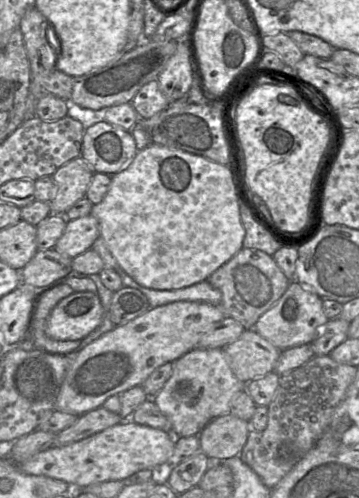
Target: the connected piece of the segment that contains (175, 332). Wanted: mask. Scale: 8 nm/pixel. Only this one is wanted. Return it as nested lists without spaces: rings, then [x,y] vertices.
[[[175,301],[150,308],[127,323],[115,326],[71,356],[55,410],[80,416],[102,406],[108,397],[141,385],[161,365],[175,362],[198,348],[201,337],[225,316],[221,304]]]

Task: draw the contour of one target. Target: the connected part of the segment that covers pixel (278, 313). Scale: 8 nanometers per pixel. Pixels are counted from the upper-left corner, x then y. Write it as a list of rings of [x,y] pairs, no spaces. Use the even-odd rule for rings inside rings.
[[[291,280],[282,297],[259,317],[253,329],[280,350],[310,344],[329,320],[322,301],[315,292]]]

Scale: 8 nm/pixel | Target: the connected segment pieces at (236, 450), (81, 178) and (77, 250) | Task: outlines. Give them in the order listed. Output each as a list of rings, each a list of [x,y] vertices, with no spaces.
[[[229,413],[210,421],[199,433],[200,451],[205,453],[212,463],[219,463],[228,458],[238,456],[244,447],[251,430],[249,421],[245,421]]]
[[[82,157],[58,168],[52,175],[56,184],[56,194],[49,203],[52,214],[64,216],[77,201],[84,198],[94,173]]]
[[[93,215],[67,220],[65,230],[53,249],[70,258],[75,258],[92,249],[94,241],[99,236],[99,223]]]

